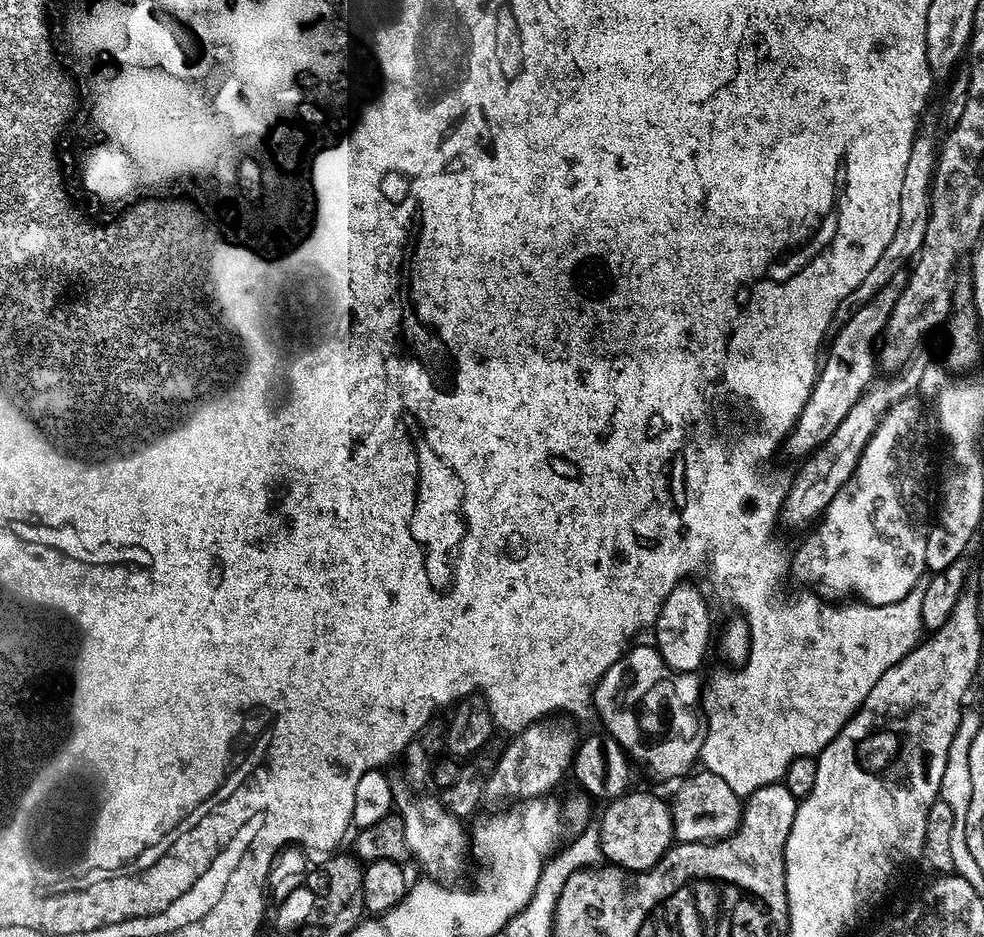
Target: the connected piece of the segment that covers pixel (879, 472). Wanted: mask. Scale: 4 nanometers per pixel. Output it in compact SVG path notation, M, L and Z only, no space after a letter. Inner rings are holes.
M916 398L900 400L894 405L889 412L884 414L880 419L880 425L874 430L874 434L870 438L870 442L866 442L866 450L862 450L862 454L858 458L858 466L850 478L846 482L846 486L842 486L842 490L838 490L838 494L834 494L834 502L830 502L830 506L824 511L824 515L820 517L815 525L816 532L812 532L800 544L796 556L791 557L790 572L794 577L800 576L800 580L817 596L825 598L848 598L853 592L857 601L866 604L893 604L902 598L906 598L911 592L917 591L918 585L926 576L926 541L929 538L929 530L932 525L932 509L930 510L930 502L928 500L928 454L926 452L926 438L924 436L924 420L920 417L920 404Z

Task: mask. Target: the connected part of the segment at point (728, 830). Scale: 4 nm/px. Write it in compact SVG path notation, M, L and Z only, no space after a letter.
M707 770L699 771L693 771L687 777L689 780L677 790L676 797L671 797L670 800L674 837L682 844L690 842L706 844L725 840L740 826L741 797L736 796L734 790L730 790L730 786L726 786L726 782L718 778L718 774Z

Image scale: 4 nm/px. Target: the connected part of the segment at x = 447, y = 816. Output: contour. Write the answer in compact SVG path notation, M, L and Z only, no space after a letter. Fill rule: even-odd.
M404 782L395 785L395 807L398 815L404 821L404 833L408 855L420 863L425 877L445 878L444 876L458 876L464 870L464 863L470 860L470 838L463 828L461 817L449 812L444 806L443 799L436 800L429 794L421 795L421 800L412 800L414 792Z

